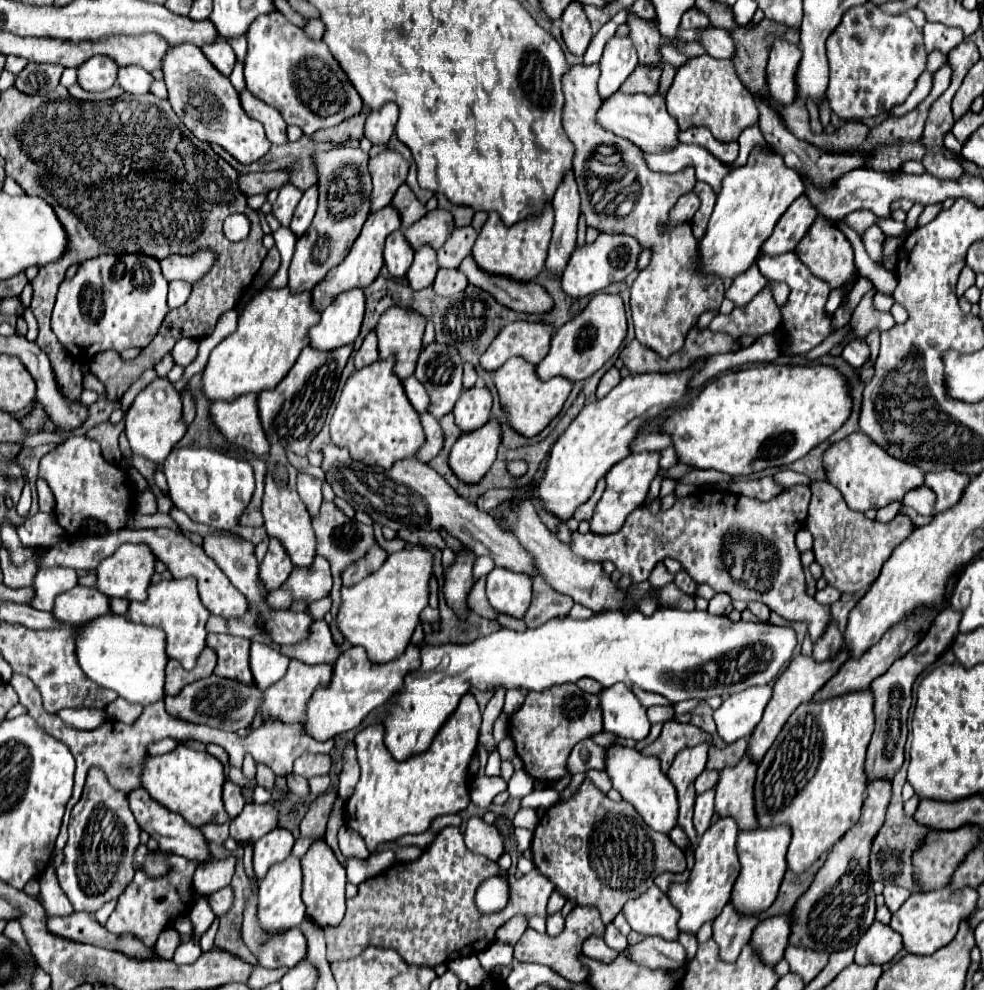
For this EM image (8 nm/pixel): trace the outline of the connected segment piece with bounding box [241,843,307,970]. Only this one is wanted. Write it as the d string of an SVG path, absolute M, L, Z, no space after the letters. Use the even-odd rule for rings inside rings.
M249 843L244 846L244 866L245 866L245 874L249 876L249 880L251 880L251 884L253 884L253 894L247 898L247 902L245 902L245 910L243 910L243 926L241 926L241 934L243 934L243 942L249 946L249 950L257 956L257 960L259 960L259 964L263 966L263 968L269 968L269 970L275 970L275 968L281 968L281 966L285 966L285 968L293 968L293 966L297 966L301 960L305 960L305 956L307 956L307 940L305 940L305 934L301 932L301 928L291 928L291 930L287 930L287 934L283 934L283 936L269 936L269 934L265 934L263 930L261 930L261 926L259 926L259 920L257 920L257 892L258 885L256 882L256 877L253 876L253 843Z

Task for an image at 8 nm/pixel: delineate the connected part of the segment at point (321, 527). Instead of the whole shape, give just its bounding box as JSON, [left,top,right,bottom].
[311,502,375,647]

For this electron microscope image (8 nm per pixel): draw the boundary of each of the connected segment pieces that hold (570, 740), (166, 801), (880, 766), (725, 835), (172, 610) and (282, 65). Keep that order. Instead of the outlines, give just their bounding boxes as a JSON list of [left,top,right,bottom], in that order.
[[509,684,603,780],[143,744,229,828],[865,606,959,780],[669,818,739,934],[125,578,209,670],[245,10,363,136]]

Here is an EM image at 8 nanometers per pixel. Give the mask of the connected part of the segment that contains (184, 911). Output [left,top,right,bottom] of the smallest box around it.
[105,854,197,946]

